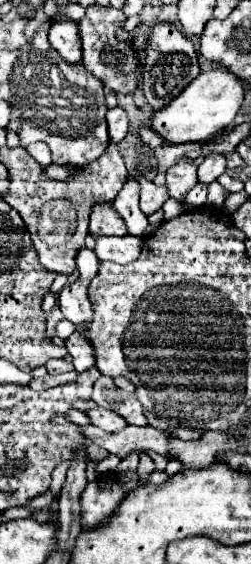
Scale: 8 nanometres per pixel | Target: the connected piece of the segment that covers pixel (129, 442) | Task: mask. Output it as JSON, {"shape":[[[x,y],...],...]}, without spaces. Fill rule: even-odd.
{"shape":[[[94,425],[80,427],[80,433],[94,441],[98,447],[106,449],[108,453],[120,455],[120,453],[130,453],[134,449],[144,449],[144,451],[156,451],[160,455],[166,453],[166,447],[170,443],[170,435],[162,433],[150,425],[146,427],[132,427],[128,425],[122,431],[116,433],[106,433]]]}

